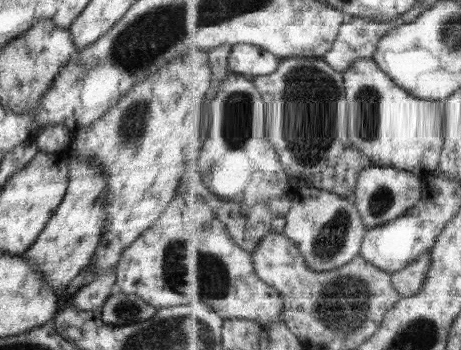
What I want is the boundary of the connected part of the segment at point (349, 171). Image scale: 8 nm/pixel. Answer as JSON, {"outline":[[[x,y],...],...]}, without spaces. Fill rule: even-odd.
{"outline":[[[288,57],[276,72],[254,78],[265,101],[269,104],[268,136],[274,143],[280,160],[295,189],[308,185],[353,197],[360,173],[375,162],[355,147],[349,135],[349,100],[347,99],[346,72],[336,70],[325,58]]]}

